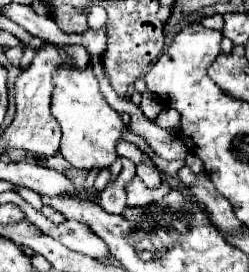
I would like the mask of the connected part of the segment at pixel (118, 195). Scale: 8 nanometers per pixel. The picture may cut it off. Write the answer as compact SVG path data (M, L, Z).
M122 159L122 171L120 175L106 185L106 189L100 193L100 207L106 213L122 213L126 209L126 195L124 187L134 179L134 165L128 159Z

